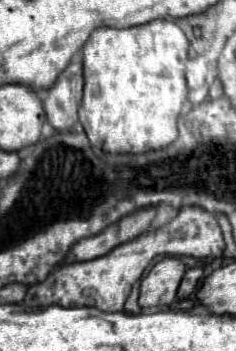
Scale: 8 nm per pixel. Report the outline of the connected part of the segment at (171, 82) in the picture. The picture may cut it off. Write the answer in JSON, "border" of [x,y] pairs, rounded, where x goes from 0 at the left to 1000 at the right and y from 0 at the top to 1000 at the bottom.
{"border":[[[644,57],[559,80],[415,80],[347,137],[356,188],[356,285],[339,302],[339,353],[373,399],[466,439],[610,439],[686,427],[754,393],[754,325],[788,291],[780,194],[797,171],[797,114],[763,74],[729,57]]]}

